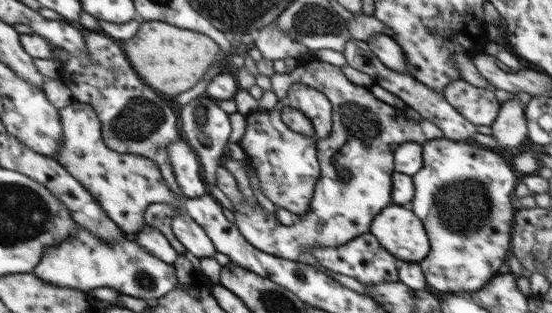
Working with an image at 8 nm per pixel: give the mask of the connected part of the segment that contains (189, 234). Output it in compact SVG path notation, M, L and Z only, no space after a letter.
M178 213L171 220L170 227L175 237L186 247L186 252L196 258L213 257L216 253L211 238L187 213Z

